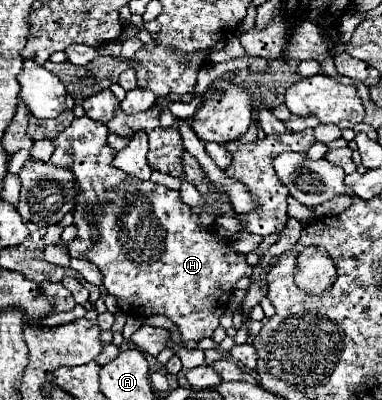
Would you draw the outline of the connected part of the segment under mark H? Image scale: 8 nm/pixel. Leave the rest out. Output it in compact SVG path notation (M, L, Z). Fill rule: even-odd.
M82 116L82 118L74 118L74 122L70 124L70 128L66 128L62 134L58 134L54 138L54 154L52 154L52 162L58 164L58 166L66 166L74 172L74 188L76 188L76 204L74 204L74 224L78 228L78 236L74 242L70 242L68 246L68 254L72 258L82 258L82 260L88 260L92 262L94 266L98 266L98 270L102 272L104 276L104 288L108 290L108 294L112 294L116 300L118 300L118 306L124 314L128 316L136 316L136 318L148 318L148 316L154 316L154 314L160 314L160 316L166 316L174 322L174 326L178 328L180 332L180 338L182 338L182 346L184 348L196 348L198 342L202 338L210 338L214 328L220 324L220 316L224 314L224 310L228 308L228 298L232 294L232 288L234 284L242 278L242 276L250 276L252 274L252 266L246 264L246 256L244 254L236 254L230 246L230 242L226 238L220 238L216 236L214 230L200 230L198 226L198 216L190 212L190 206L186 206L182 200L180 200L180 194L174 192L174 190L168 190L164 186L158 186L150 180L146 182L138 182L138 178L126 178L126 174L122 174L122 170L110 166L110 162L114 160L114 150L106 144L106 138L108 138L108 130L102 122L94 122L90 120L88 116Z

